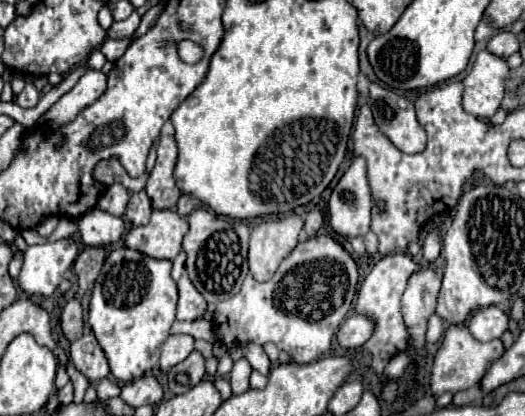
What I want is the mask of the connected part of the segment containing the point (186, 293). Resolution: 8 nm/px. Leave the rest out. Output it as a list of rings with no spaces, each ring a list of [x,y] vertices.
[[[181,252],[173,260],[173,280],[179,290],[179,304],[177,304],[177,320],[199,320],[207,310],[205,298],[195,290],[191,284],[187,270],[185,270],[185,252]]]

